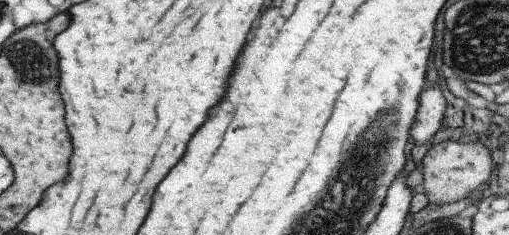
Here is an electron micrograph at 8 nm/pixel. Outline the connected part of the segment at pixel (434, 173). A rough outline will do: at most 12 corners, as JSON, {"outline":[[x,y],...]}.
{"outline":[[435,141],[420,161],[428,204],[482,187],[492,161],[482,143]]}

